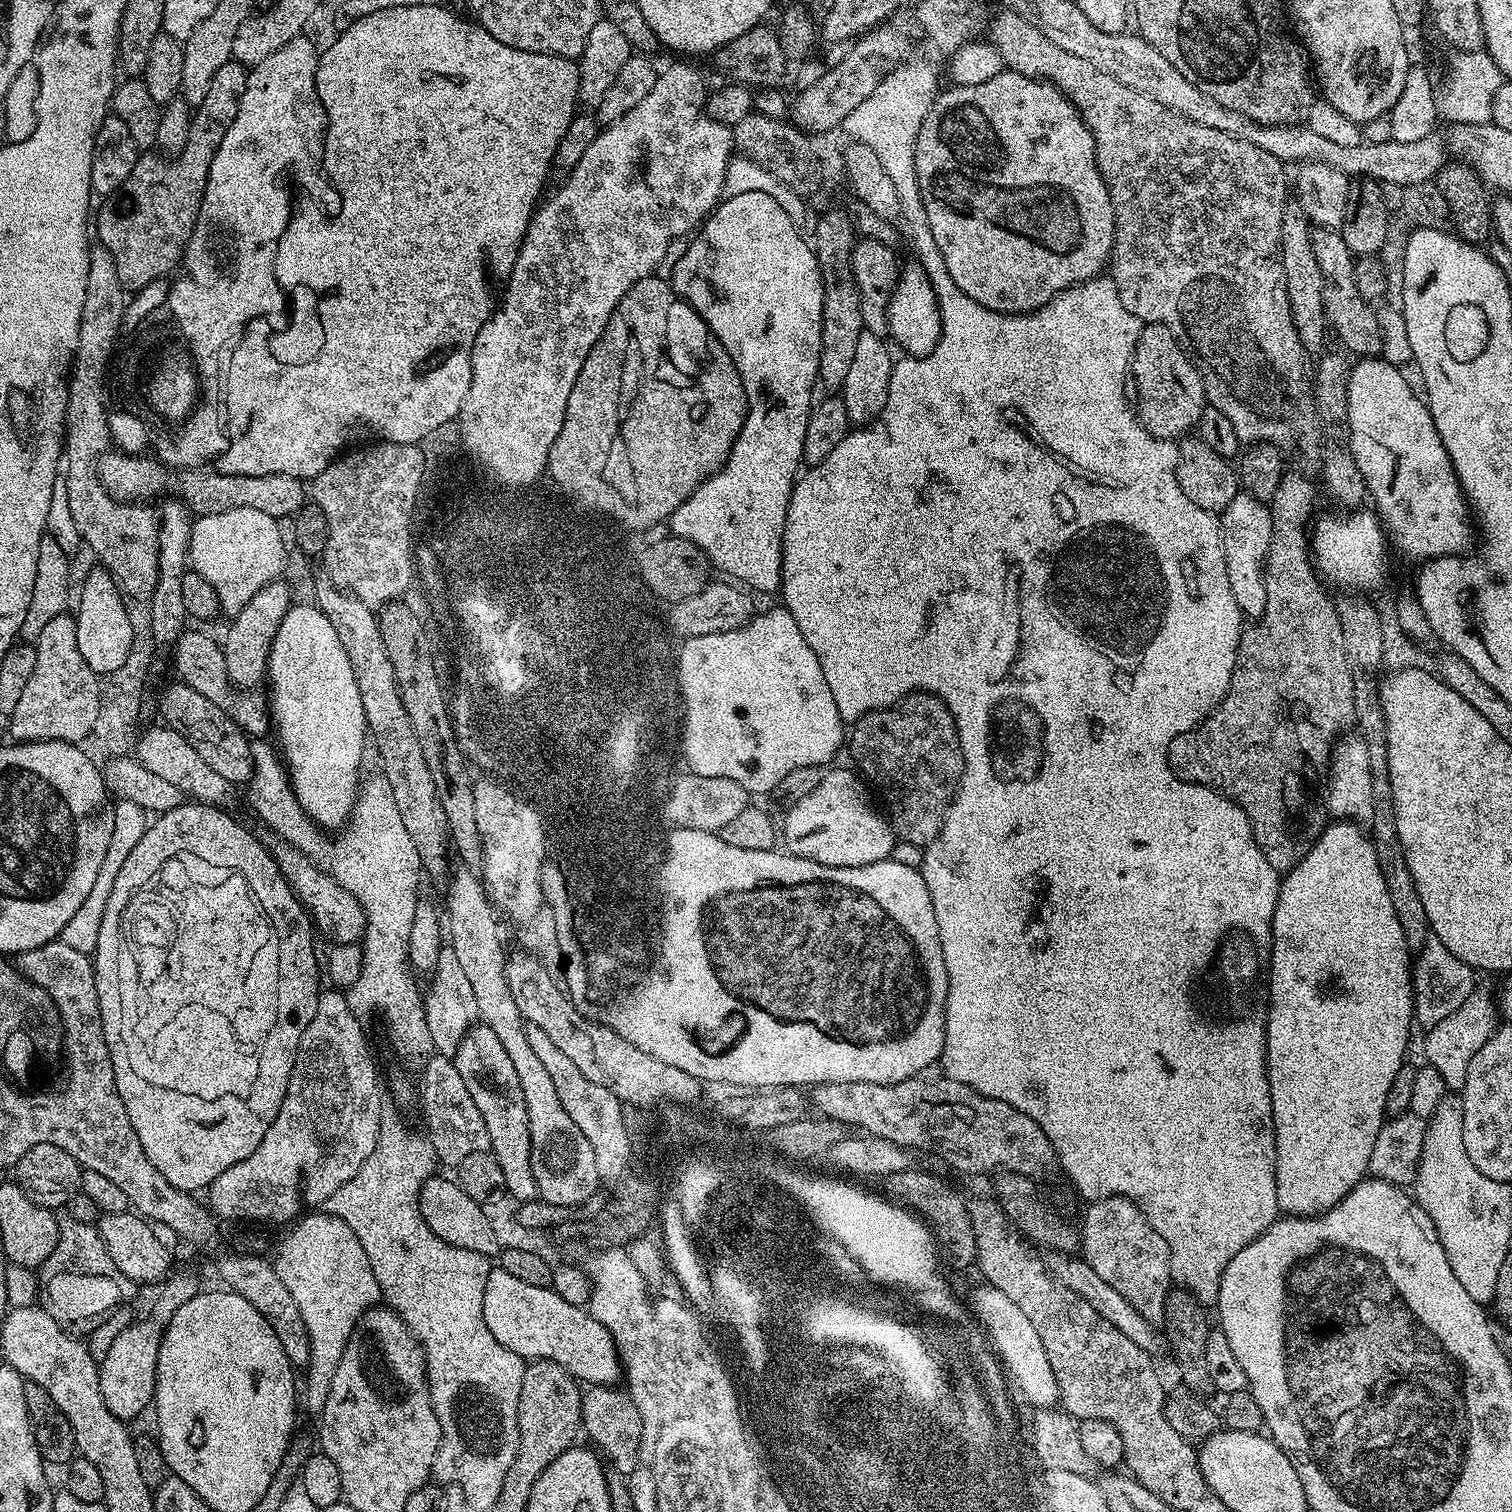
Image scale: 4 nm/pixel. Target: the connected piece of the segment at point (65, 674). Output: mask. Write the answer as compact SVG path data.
M65 614L50 618L42 634L34 642L36 665L26 691L18 698L18 706L10 714L12 720L11 739L16 742L30 740L61 740L79 745L90 733L98 716L100 683L98 673L86 666L86 658L78 651L76 617Z

